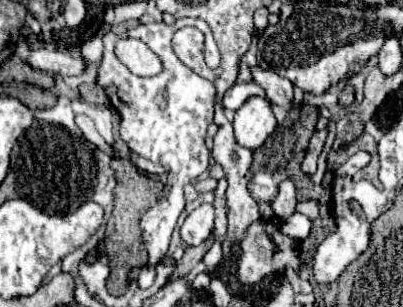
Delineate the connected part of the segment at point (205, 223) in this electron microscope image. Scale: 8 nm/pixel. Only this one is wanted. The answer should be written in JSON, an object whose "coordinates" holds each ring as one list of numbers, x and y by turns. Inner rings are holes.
{"coordinates":[[201,204,197,206,183,222,179,234,181,240,189,246,199,246,205,238,209,238,211,230,213,230,213,220,215,220,215,212,211,204]]}

